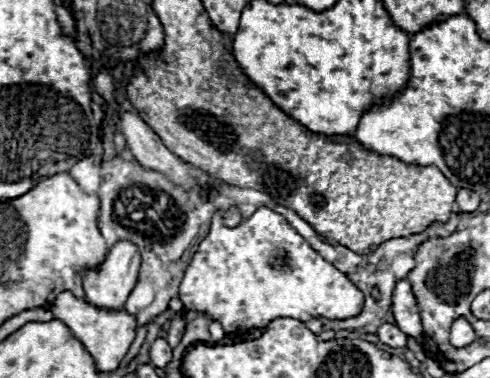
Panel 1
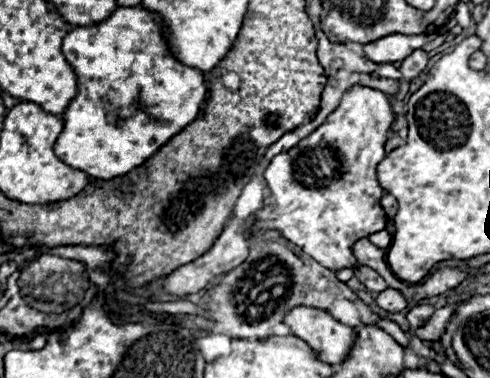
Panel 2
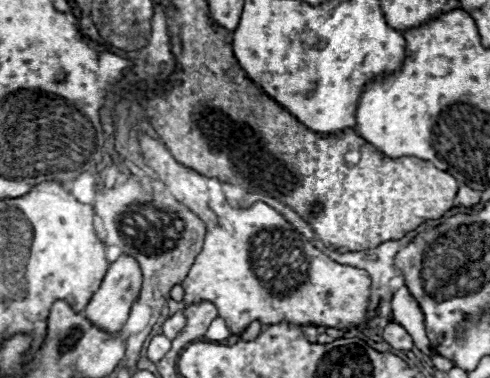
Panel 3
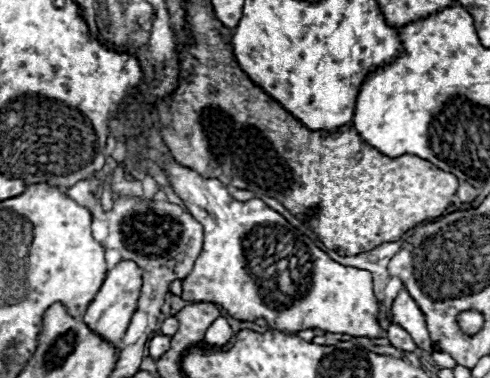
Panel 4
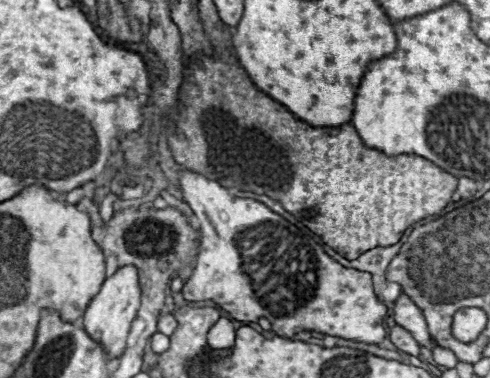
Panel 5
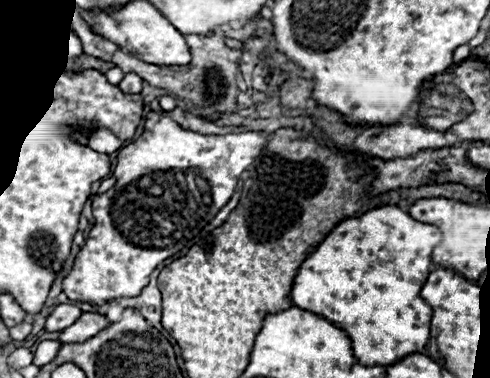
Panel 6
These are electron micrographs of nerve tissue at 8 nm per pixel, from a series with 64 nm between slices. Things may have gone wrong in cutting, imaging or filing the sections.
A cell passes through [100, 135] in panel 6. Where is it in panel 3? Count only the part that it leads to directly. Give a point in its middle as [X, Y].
[218, 331]

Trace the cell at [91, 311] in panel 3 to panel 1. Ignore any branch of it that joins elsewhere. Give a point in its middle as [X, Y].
[109, 288]

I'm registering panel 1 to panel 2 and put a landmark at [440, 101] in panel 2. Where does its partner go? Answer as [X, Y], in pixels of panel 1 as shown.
[362, 368]

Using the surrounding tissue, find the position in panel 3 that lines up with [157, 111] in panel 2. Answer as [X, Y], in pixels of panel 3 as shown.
[308, 90]

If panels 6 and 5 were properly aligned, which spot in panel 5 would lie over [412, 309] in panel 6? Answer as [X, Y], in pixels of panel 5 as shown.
[330, 2]

